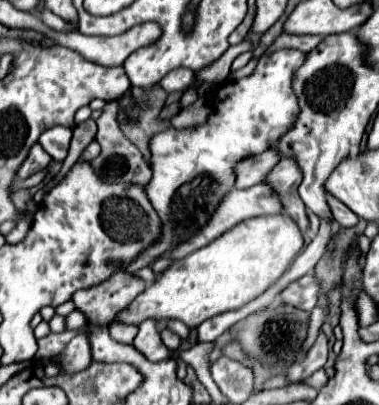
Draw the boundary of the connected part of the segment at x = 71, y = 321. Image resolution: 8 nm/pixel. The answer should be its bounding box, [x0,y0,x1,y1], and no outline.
[66,310,85,330]

